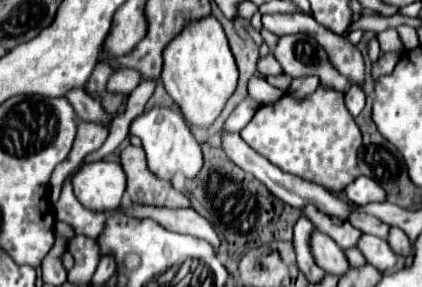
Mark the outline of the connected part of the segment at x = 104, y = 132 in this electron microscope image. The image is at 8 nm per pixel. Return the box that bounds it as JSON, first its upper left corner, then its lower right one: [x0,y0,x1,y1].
[48,124,108,204]

